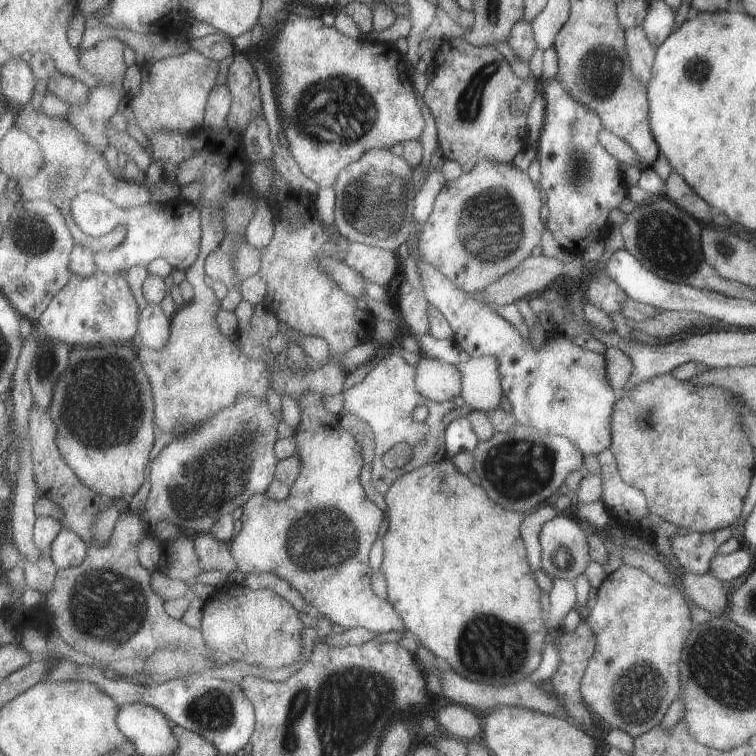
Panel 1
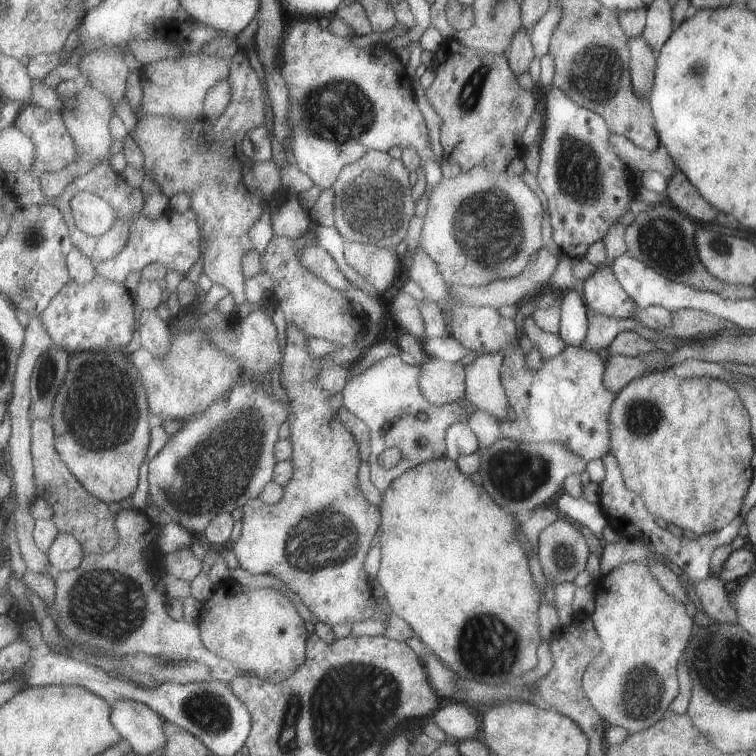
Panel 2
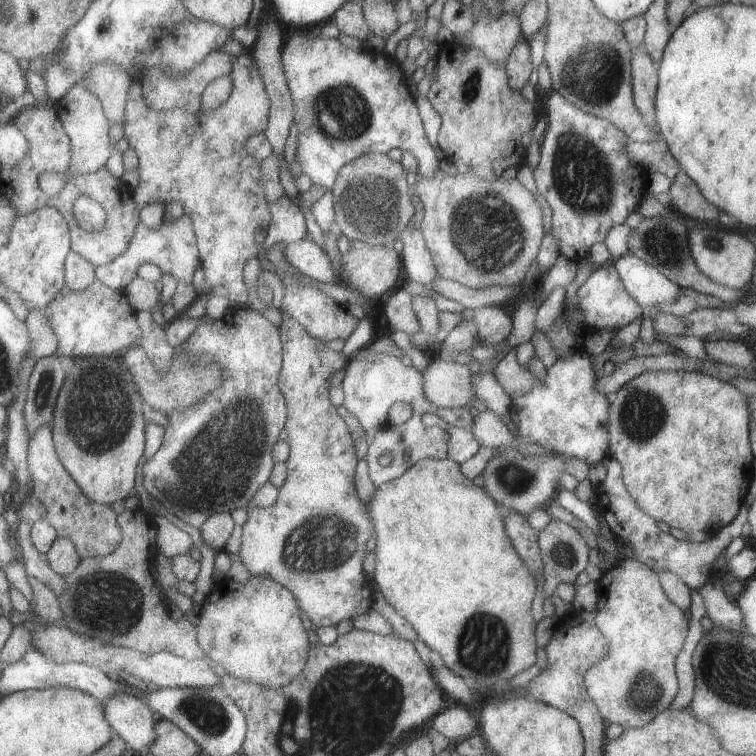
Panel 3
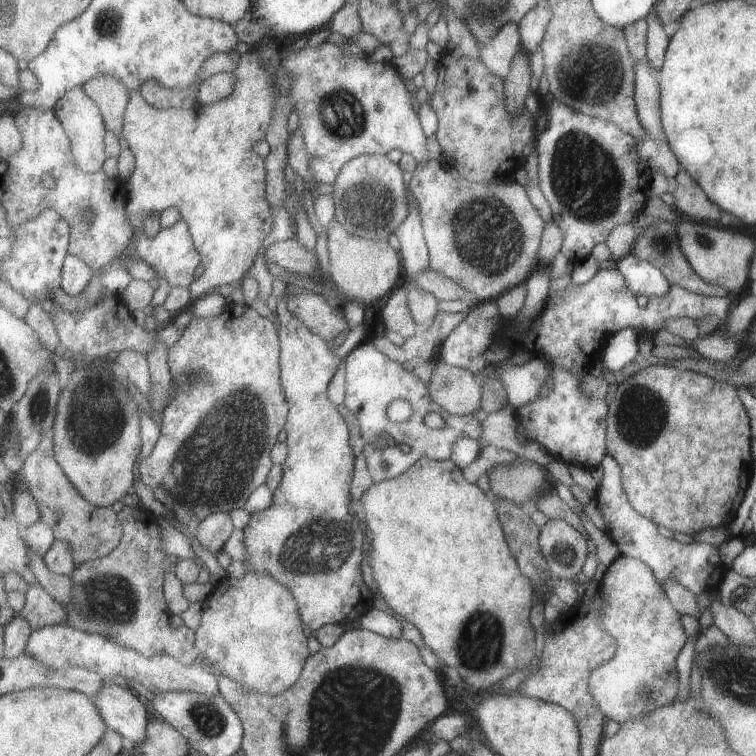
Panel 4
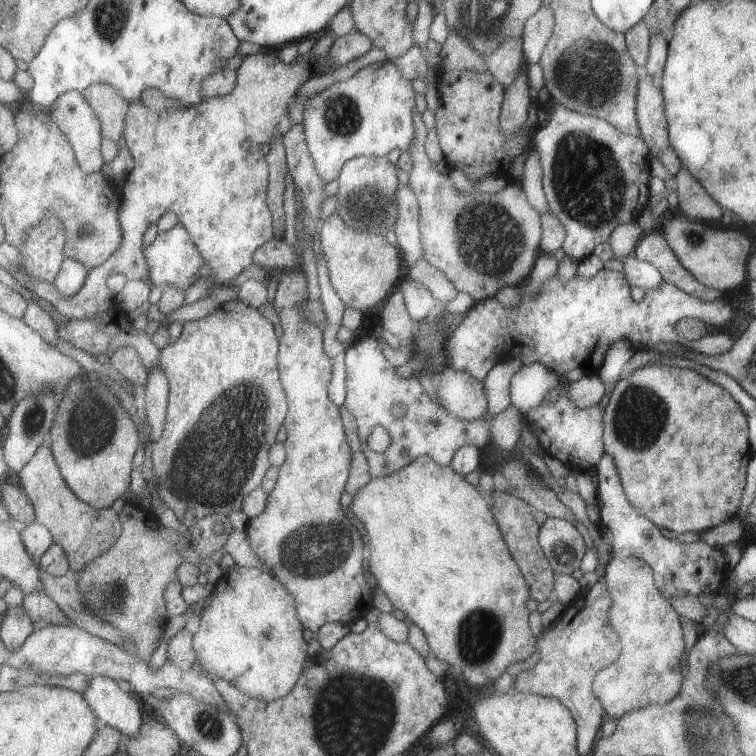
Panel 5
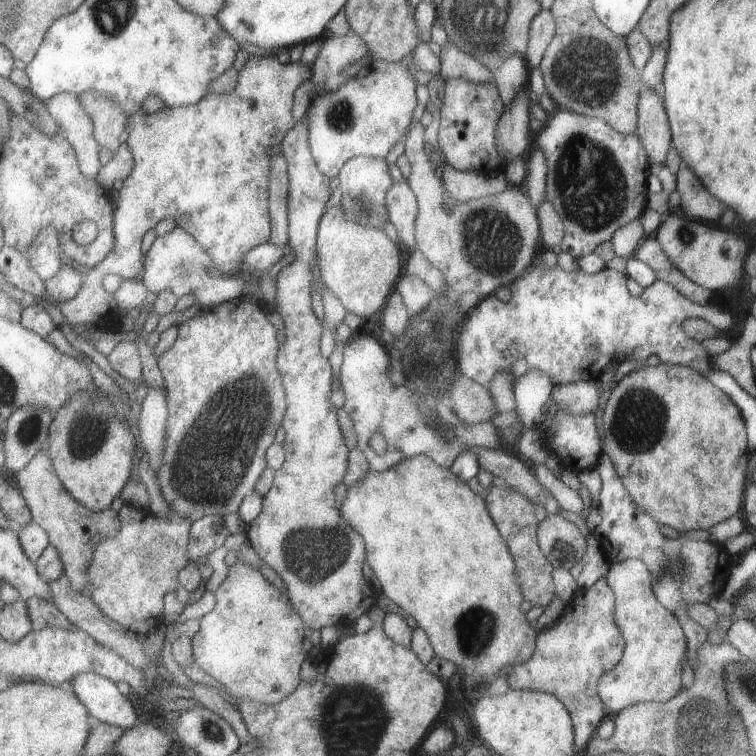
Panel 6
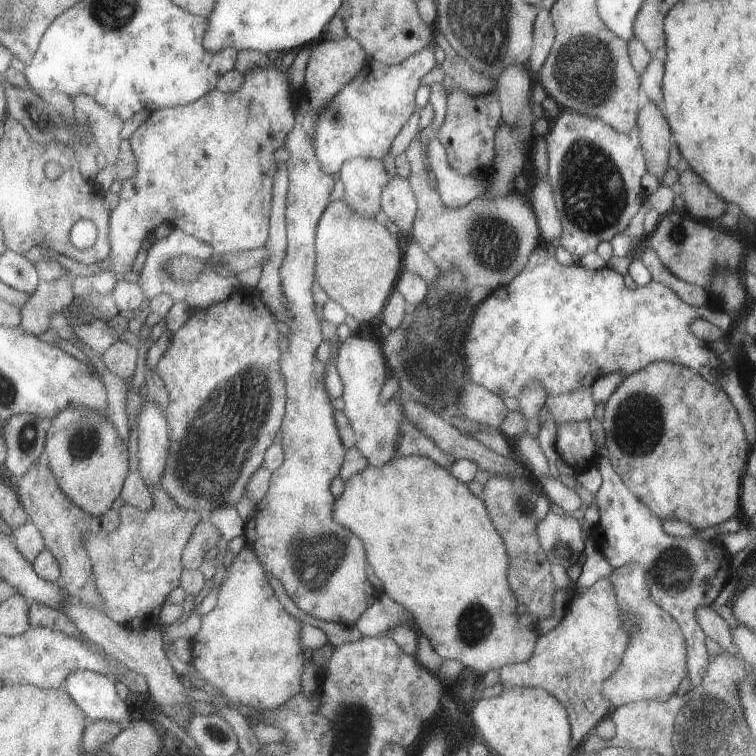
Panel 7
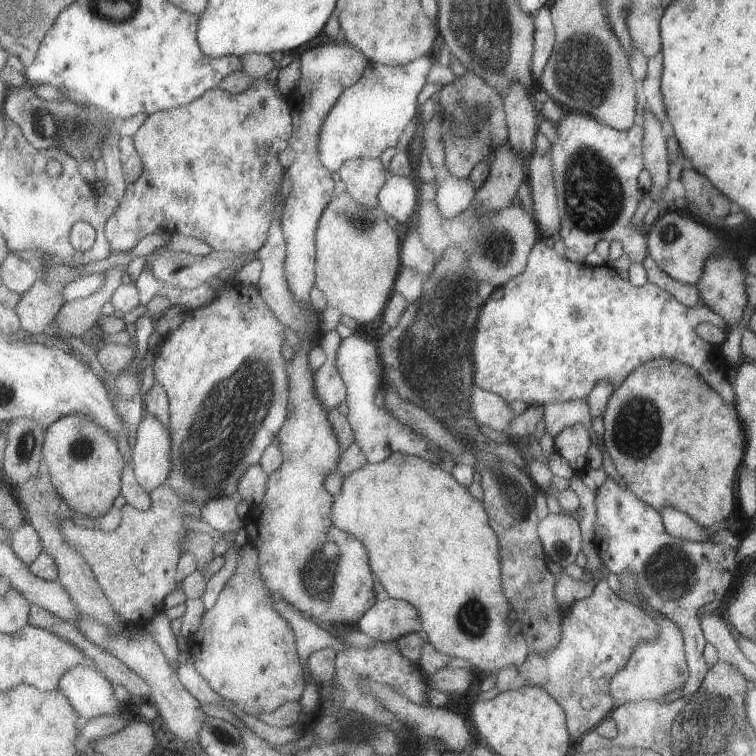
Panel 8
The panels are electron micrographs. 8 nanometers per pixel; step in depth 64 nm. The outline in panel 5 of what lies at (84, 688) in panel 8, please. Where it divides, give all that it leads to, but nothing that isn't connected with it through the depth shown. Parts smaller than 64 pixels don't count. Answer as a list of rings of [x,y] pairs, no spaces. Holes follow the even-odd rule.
[[[93,676],[83,692],[99,722],[125,732],[129,738],[139,736],[143,728],[143,714],[139,708],[139,696],[125,692],[117,680],[107,676]]]

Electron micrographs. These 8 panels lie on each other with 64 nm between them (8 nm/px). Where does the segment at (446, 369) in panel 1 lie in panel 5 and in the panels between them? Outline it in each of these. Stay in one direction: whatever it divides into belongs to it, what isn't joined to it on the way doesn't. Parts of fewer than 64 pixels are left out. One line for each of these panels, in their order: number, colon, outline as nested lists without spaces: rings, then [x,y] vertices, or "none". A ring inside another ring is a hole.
2: [[[429,358],[423,368],[423,394],[437,406],[455,404],[465,398],[465,366],[441,358]]]
3: [[[435,354],[431,366],[425,370],[425,380],[427,396],[441,408],[469,408],[477,398],[471,370],[463,364],[445,362],[439,354]]]
4: [[[437,358],[429,388],[431,396],[455,416],[473,416],[481,408],[483,388],[471,370],[451,366]]]
5: [[[449,366],[435,378],[435,386],[441,404],[461,420],[483,420],[483,414],[489,412],[483,382],[467,372]]]

